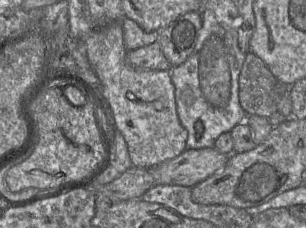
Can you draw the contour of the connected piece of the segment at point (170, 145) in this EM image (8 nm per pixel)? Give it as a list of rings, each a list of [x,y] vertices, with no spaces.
[[[112,23],[80,40],[84,41],[89,63],[102,83],[113,123],[126,141],[132,167],[153,168],[187,149],[188,132],[178,118],[170,71],[140,70],[129,65],[122,23]]]

